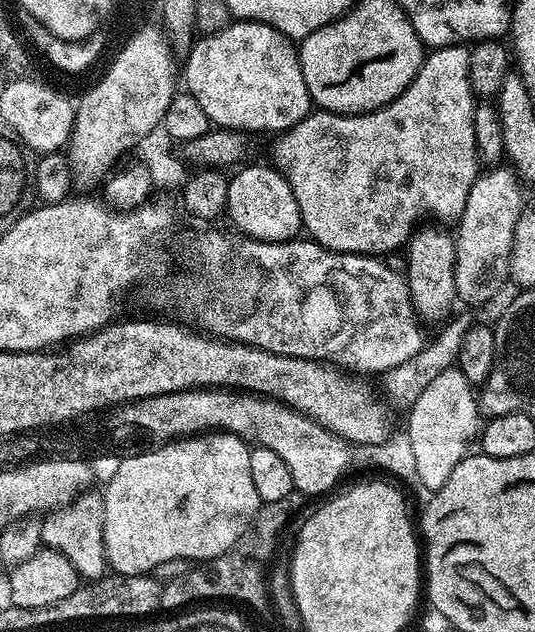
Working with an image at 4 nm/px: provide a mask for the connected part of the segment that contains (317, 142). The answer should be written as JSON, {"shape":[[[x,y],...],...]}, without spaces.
{"shape":[[[466,45],[445,46],[435,48],[424,57],[423,66],[417,72],[417,76],[405,88],[401,96],[397,96],[388,106],[379,110],[371,110],[368,114],[333,114],[330,112],[312,112],[301,119],[290,130],[280,133],[271,150],[270,165],[282,174],[283,179],[293,188],[293,196],[297,200],[297,208],[301,212],[303,230],[308,234],[310,241],[323,246],[327,250],[333,250],[336,254],[366,254],[368,256],[387,256],[394,250],[402,251],[411,240],[422,218],[436,218],[436,223],[455,224],[462,216],[469,198],[470,189],[473,188],[475,179],[480,173],[479,157],[475,155],[475,141],[473,140],[473,116],[477,105],[476,95],[471,93],[471,81],[469,80],[469,60],[471,50]]]}

